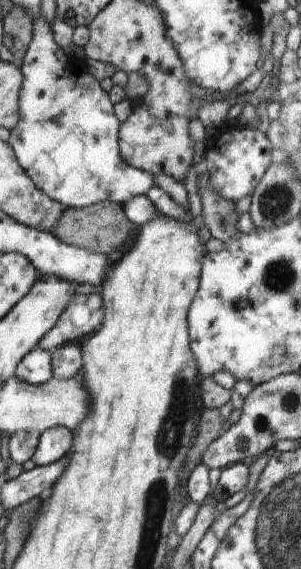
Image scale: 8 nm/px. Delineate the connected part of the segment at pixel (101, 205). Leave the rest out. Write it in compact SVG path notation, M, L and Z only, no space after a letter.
M104 201L96 202L85 208L64 207L52 233L62 243L78 246L97 254L109 254L124 245L132 224L126 217L122 204Z

